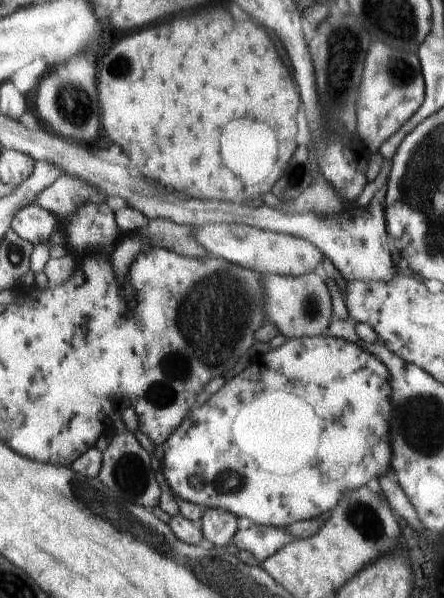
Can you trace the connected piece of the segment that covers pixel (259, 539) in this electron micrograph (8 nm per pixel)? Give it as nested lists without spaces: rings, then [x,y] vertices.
[[[252,525],[240,527],[234,540],[241,551],[251,552],[259,561],[263,561],[296,538],[284,528]]]

